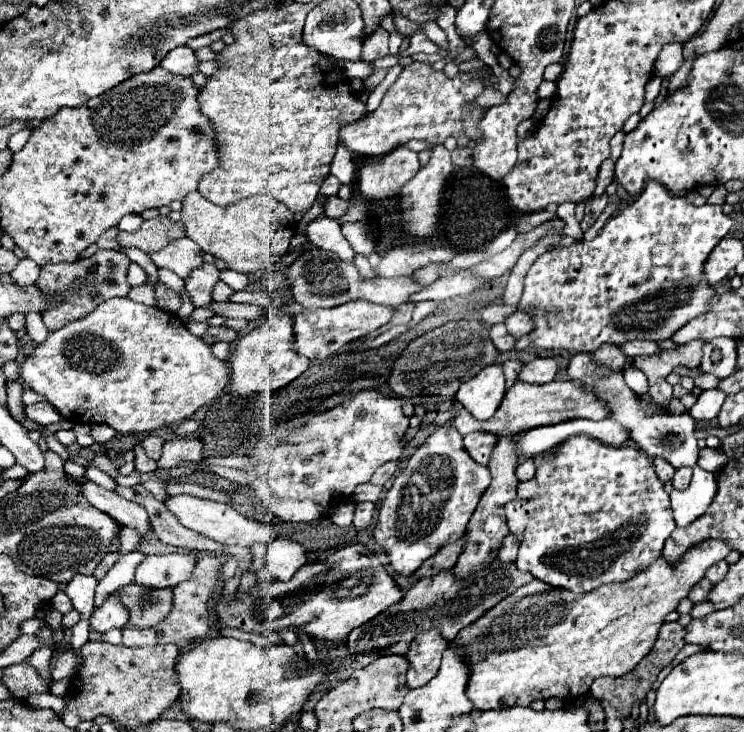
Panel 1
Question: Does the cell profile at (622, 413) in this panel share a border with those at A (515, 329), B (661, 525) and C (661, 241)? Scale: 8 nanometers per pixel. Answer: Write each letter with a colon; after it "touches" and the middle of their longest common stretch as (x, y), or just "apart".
A: apart
B: touches (641, 451)
C: touches (579, 351)

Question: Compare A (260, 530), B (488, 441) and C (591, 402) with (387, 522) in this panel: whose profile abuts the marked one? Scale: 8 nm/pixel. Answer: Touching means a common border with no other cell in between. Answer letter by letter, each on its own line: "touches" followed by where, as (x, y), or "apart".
A: apart
B: touches (469, 454)
C: touches (456, 429)

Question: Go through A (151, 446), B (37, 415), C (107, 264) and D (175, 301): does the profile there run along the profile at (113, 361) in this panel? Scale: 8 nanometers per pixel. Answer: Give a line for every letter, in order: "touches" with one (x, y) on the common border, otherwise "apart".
A: touches (149, 433)
B: touches (55, 408)
C: touches (89, 311)
D: touches (166, 310)

